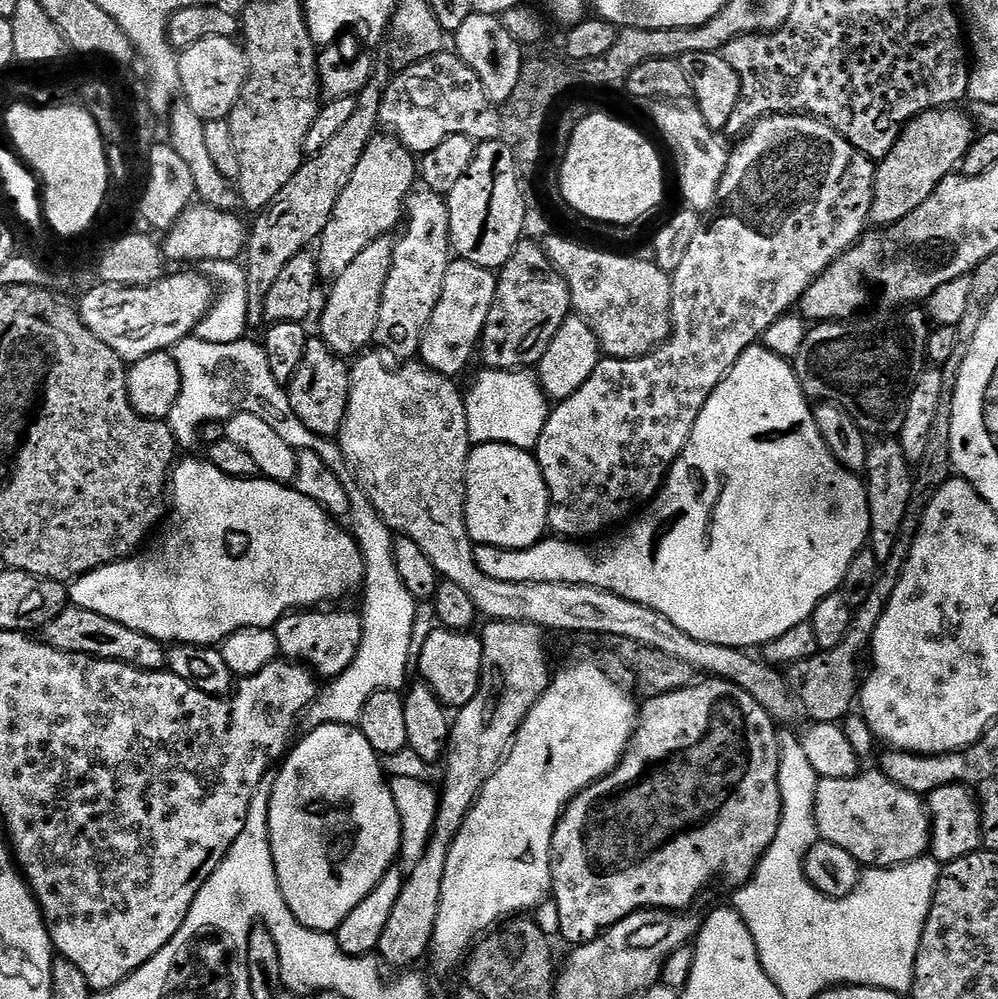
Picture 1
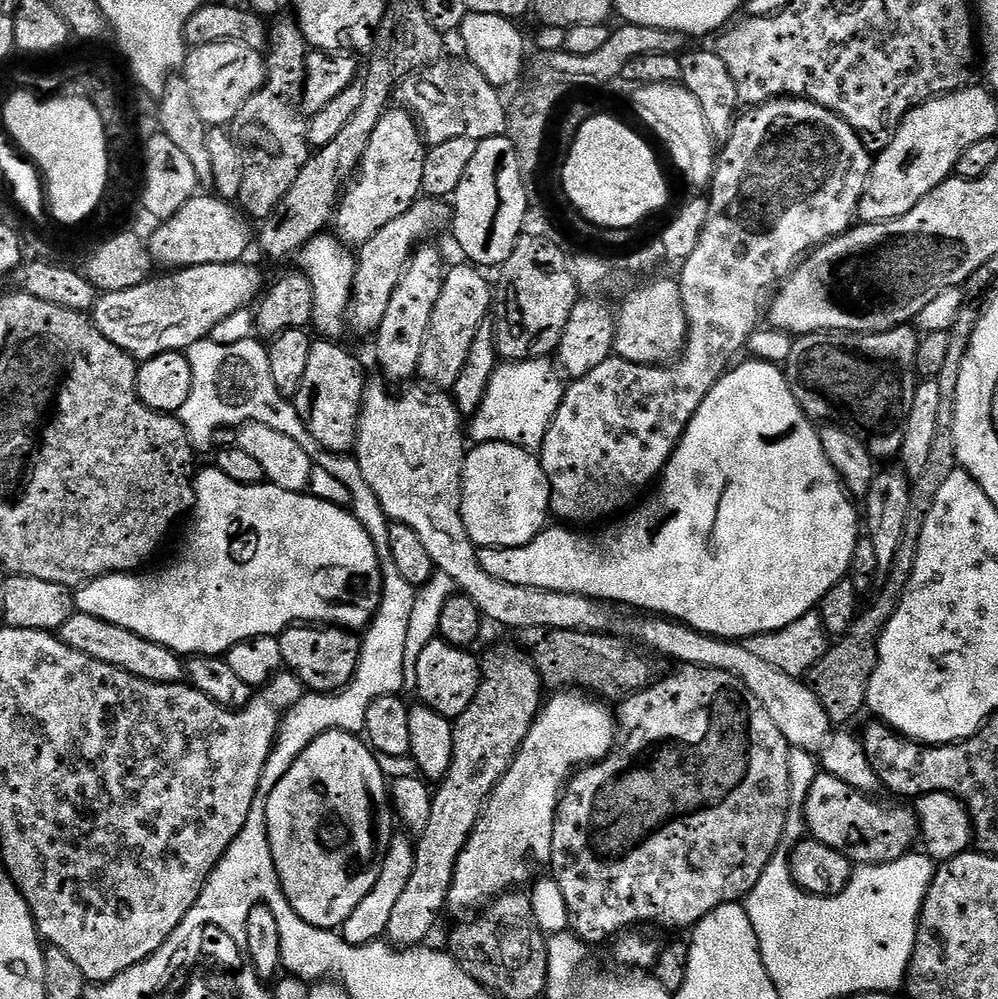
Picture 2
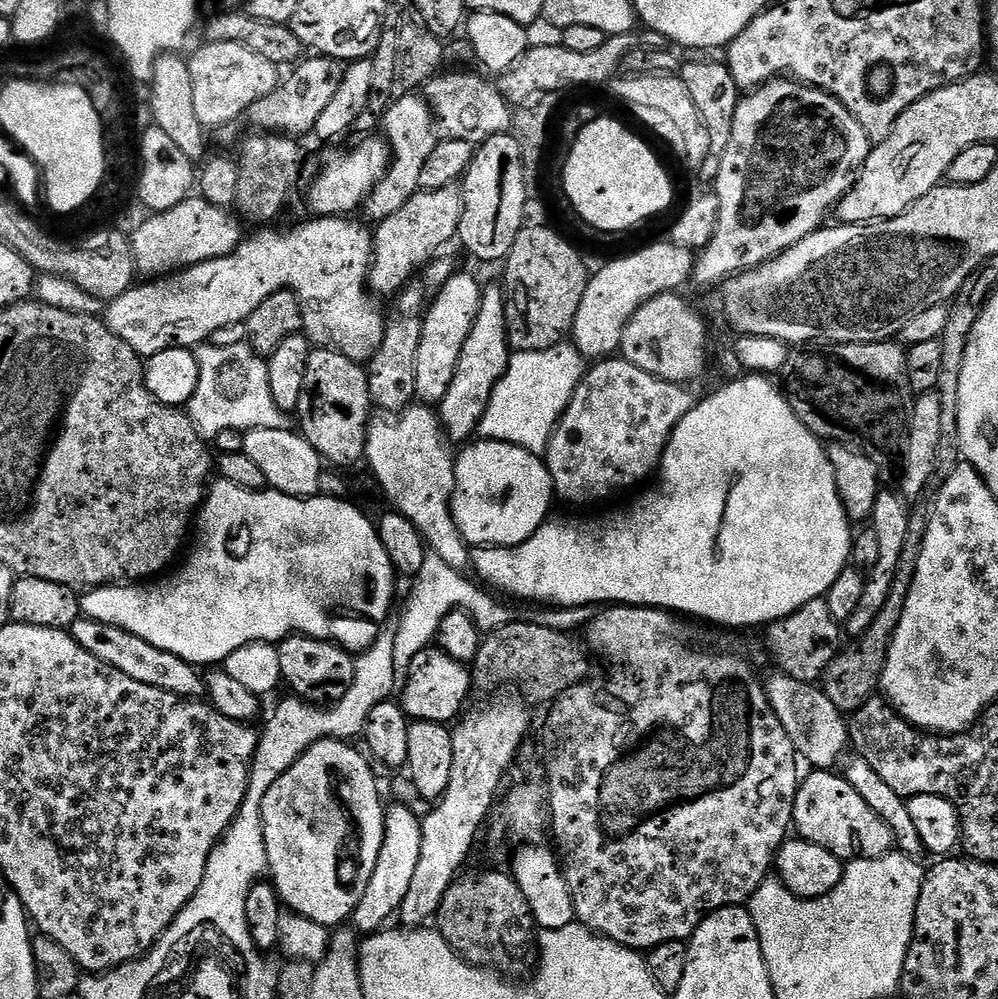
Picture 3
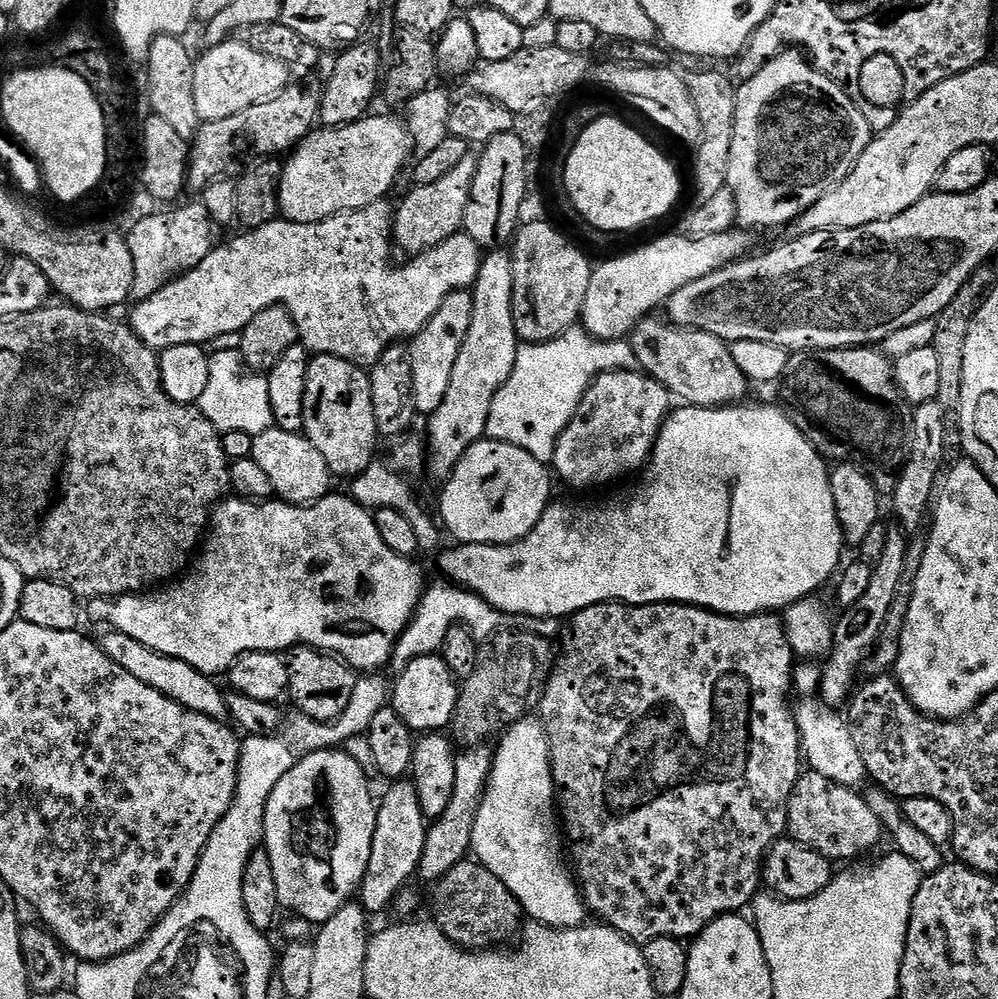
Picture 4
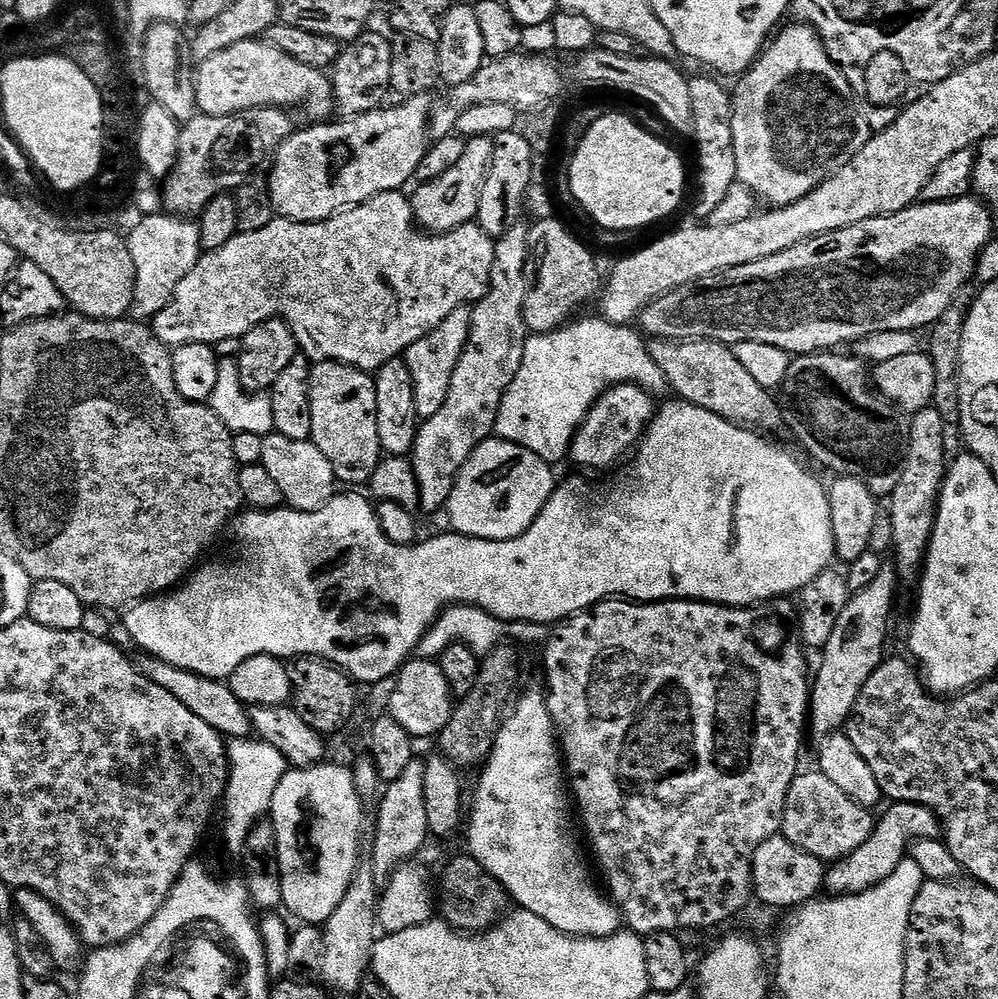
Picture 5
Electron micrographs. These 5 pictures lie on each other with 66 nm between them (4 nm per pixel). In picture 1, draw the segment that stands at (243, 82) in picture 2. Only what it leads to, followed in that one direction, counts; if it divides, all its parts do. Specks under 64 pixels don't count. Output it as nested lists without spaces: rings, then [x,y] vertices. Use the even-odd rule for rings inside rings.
[[[206,38],[203,42],[194,42],[194,46],[183,49],[178,56],[178,78],[180,79],[180,90],[182,93],[183,103],[190,106],[190,110],[194,110],[194,114],[198,114],[198,118],[206,120],[222,120],[232,113],[232,107],[238,102],[240,92],[244,88],[244,83],[248,80],[248,59],[244,56],[243,47],[233,38]]]

